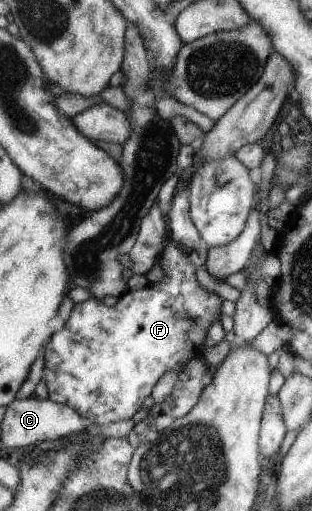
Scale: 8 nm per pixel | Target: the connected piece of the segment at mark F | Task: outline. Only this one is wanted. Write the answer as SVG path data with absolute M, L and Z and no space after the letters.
M178 244L166 245L160 255L159 265L164 271L161 281L150 283L147 288L130 289L113 307L108 307L103 300L95 297L74 304L72 315L62 330L46 344L42 379L48 383L51 399L70 405L90 423L105 425L133 419L167 371L177 367L179 361L183 367L189 360L201 355L209 327L215 320L220 320L223 298L207 291L197 281L198 267L191 265L189 252Z

